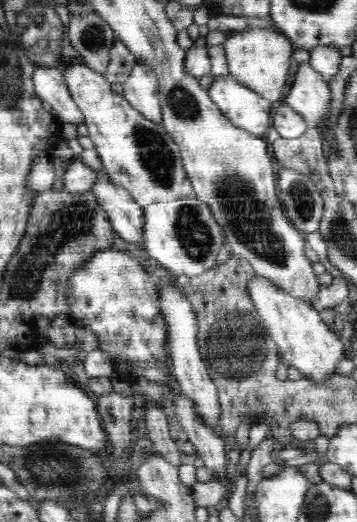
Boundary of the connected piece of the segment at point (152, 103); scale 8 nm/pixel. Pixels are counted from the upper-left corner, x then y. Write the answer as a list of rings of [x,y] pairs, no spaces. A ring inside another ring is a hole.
[[[137,62],[123,83],[123,97],[132,108],[154,123],[162,121],[158,76],[152,66]]]

